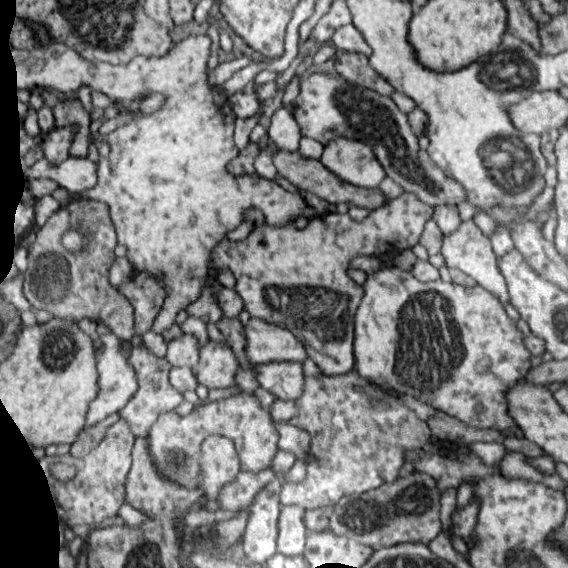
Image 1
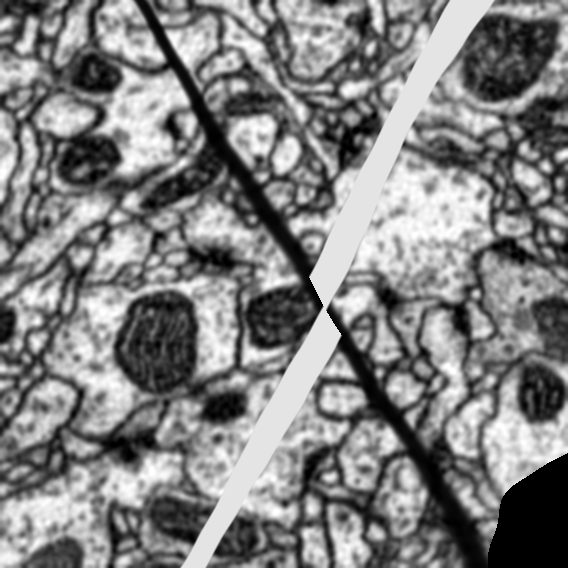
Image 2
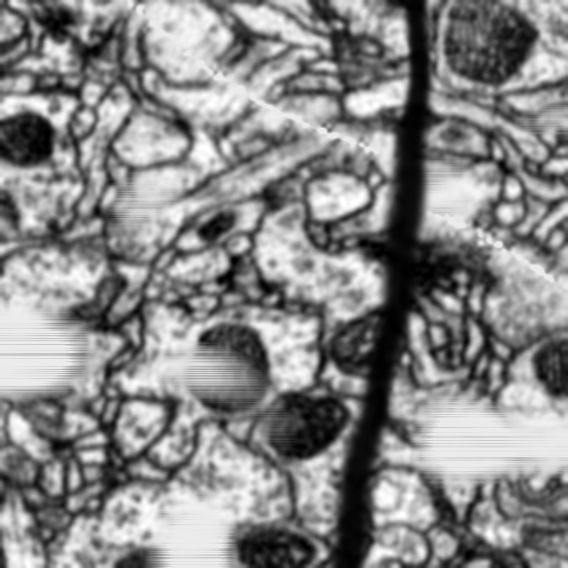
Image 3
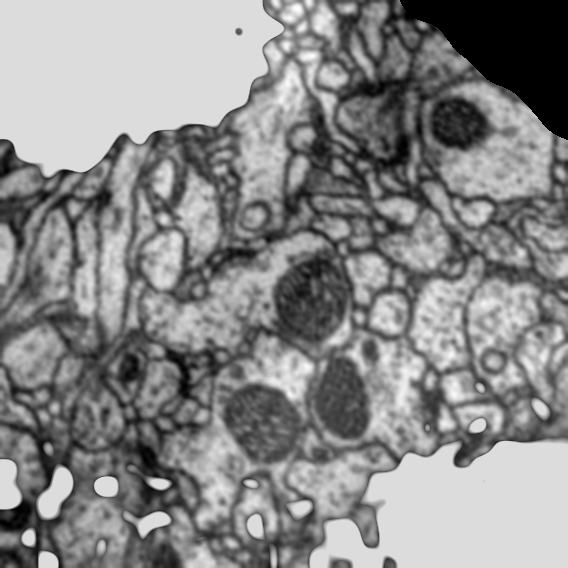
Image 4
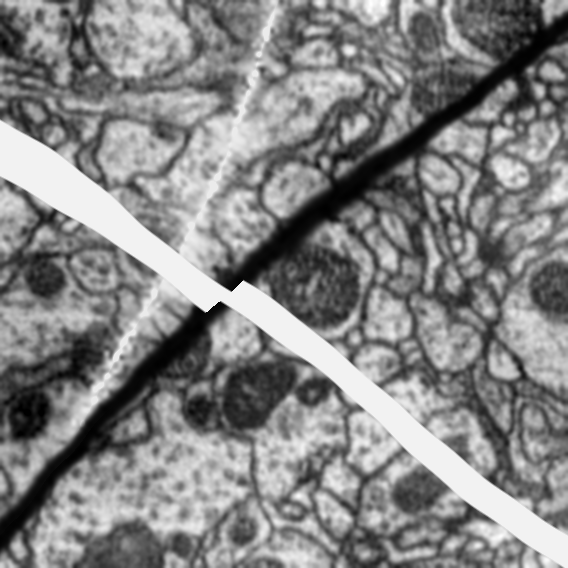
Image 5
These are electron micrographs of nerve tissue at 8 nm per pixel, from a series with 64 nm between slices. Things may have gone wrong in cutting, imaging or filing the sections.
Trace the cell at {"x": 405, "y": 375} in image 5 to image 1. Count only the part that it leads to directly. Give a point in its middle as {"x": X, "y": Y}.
{"x": 174, "y": 443}

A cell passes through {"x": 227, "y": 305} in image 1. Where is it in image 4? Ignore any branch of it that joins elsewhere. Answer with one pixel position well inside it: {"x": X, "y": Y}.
{"x": 336, "y": 227}

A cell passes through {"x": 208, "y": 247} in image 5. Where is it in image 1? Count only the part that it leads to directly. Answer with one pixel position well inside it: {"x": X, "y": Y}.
{"x": 467, "y": 250}

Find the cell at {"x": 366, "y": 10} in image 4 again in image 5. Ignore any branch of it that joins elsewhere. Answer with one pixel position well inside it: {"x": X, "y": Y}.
{"x": 565, "y": 177}

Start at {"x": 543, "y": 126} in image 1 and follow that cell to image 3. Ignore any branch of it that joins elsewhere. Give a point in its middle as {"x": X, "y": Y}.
{"x": 147, "y": 139}

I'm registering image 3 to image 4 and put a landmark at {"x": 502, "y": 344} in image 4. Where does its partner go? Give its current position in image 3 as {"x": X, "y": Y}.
{"x": 376, "y": 518}

